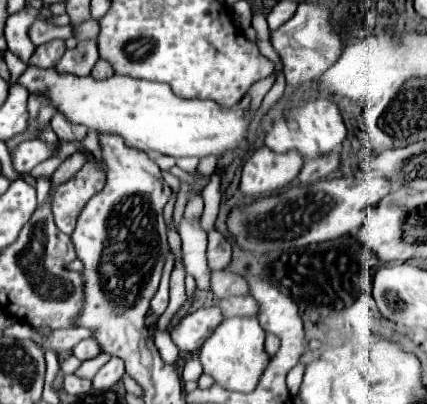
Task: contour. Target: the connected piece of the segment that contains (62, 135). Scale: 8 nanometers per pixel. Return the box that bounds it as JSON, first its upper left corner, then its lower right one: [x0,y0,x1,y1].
[50,113,88,141]

